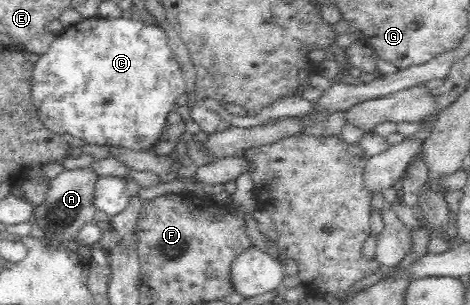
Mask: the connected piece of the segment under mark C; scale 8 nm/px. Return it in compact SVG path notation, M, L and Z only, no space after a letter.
M96 16L83 19L70 28L66 28L63 32L57 34L57 38L51 43L48 51L40 55L39 60L33 65L29 83L31 83L31 99L33 99L33 106L37 109L37 115L51 132L60 135L67 132L67 134L81 138L89 144L123 147L137 152L149 152L154 156L158 155L150 148L157 142L165 126L165 118L167 118L169 112L177 107L178 103L183 101L183 94L186 92L185 79L183 79L181 68L173 55L173 51L171 51L171 47L169 47L165 31L157 25L147 24L143 20L135 20L131 17L109 19Z

